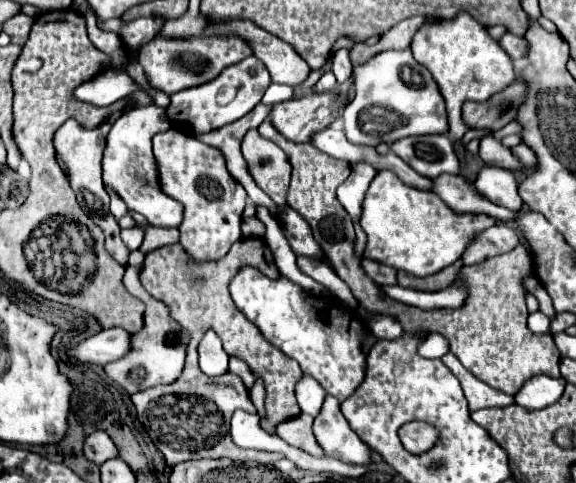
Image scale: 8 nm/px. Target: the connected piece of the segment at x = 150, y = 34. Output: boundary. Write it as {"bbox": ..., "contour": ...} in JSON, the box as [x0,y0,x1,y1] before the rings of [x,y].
{"bbox":[97,18,165,56],"contour":[[[97,18],[99,28],[121,34],[123,42],[135,56],[147,40],[153,40],[157,36],[157,32],[161,30],[163,24],[165,24],[163,18],[137,18],[137,20],[125,22],[125,24],[119,20],[99,20]]]}

